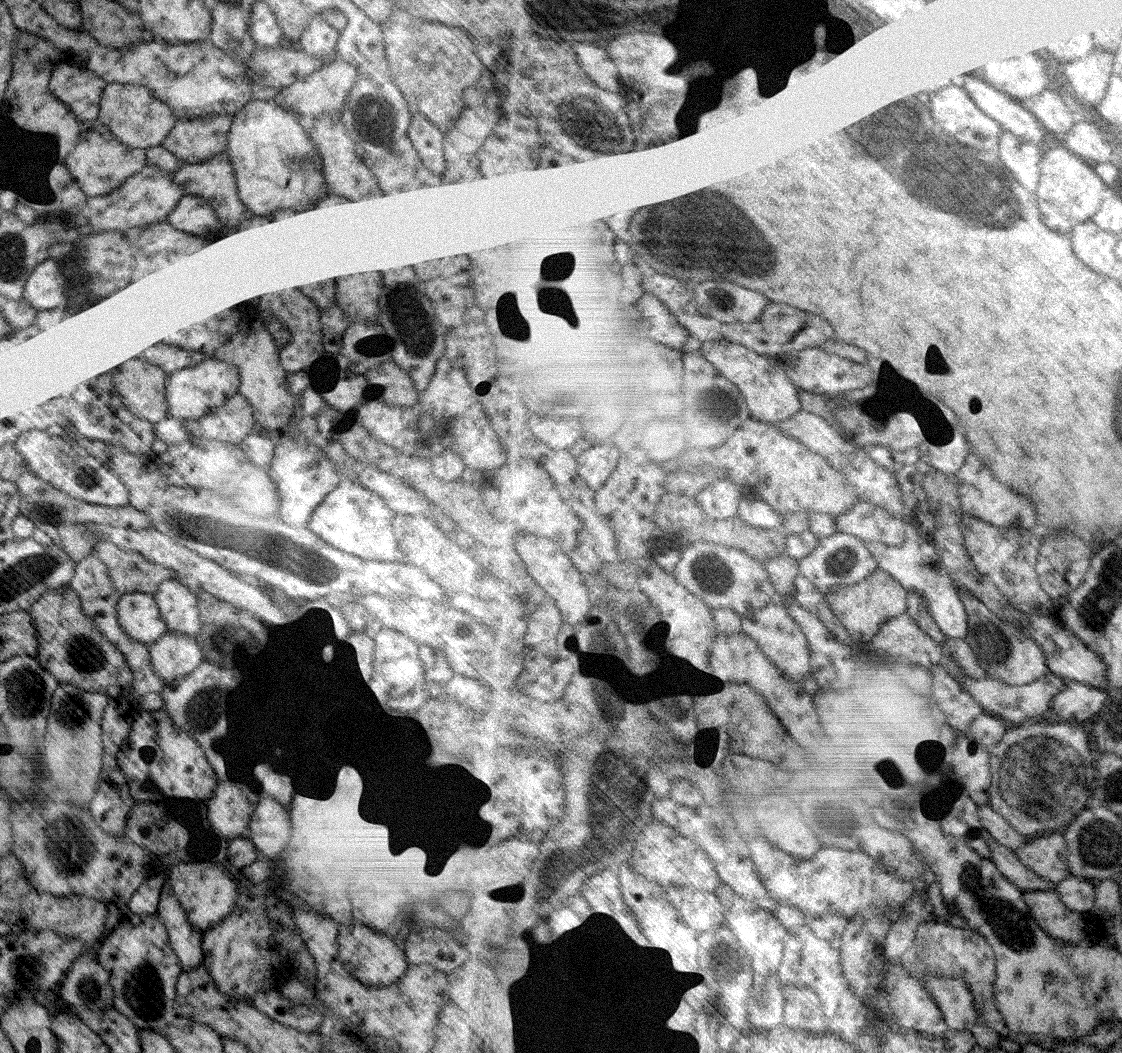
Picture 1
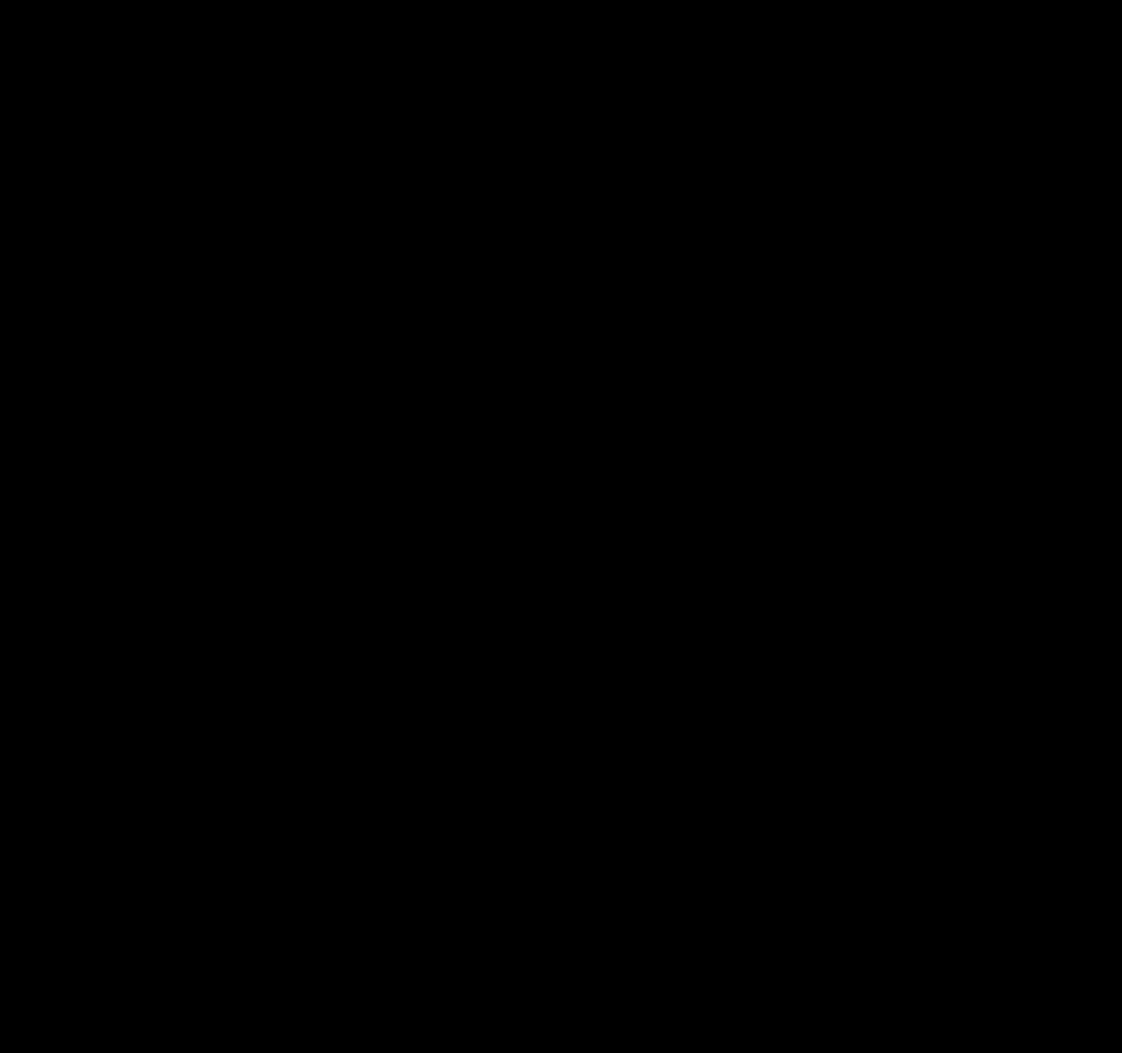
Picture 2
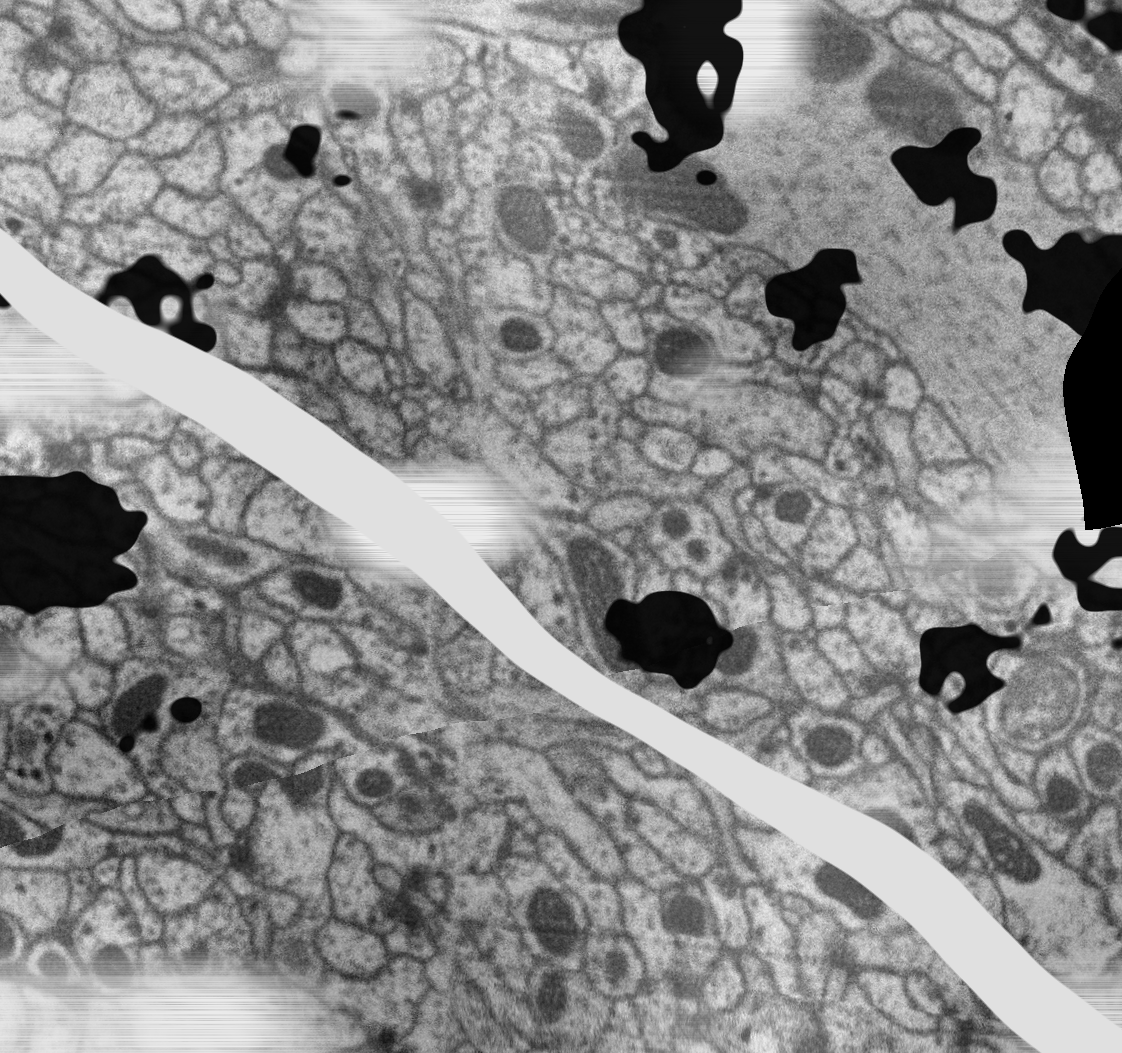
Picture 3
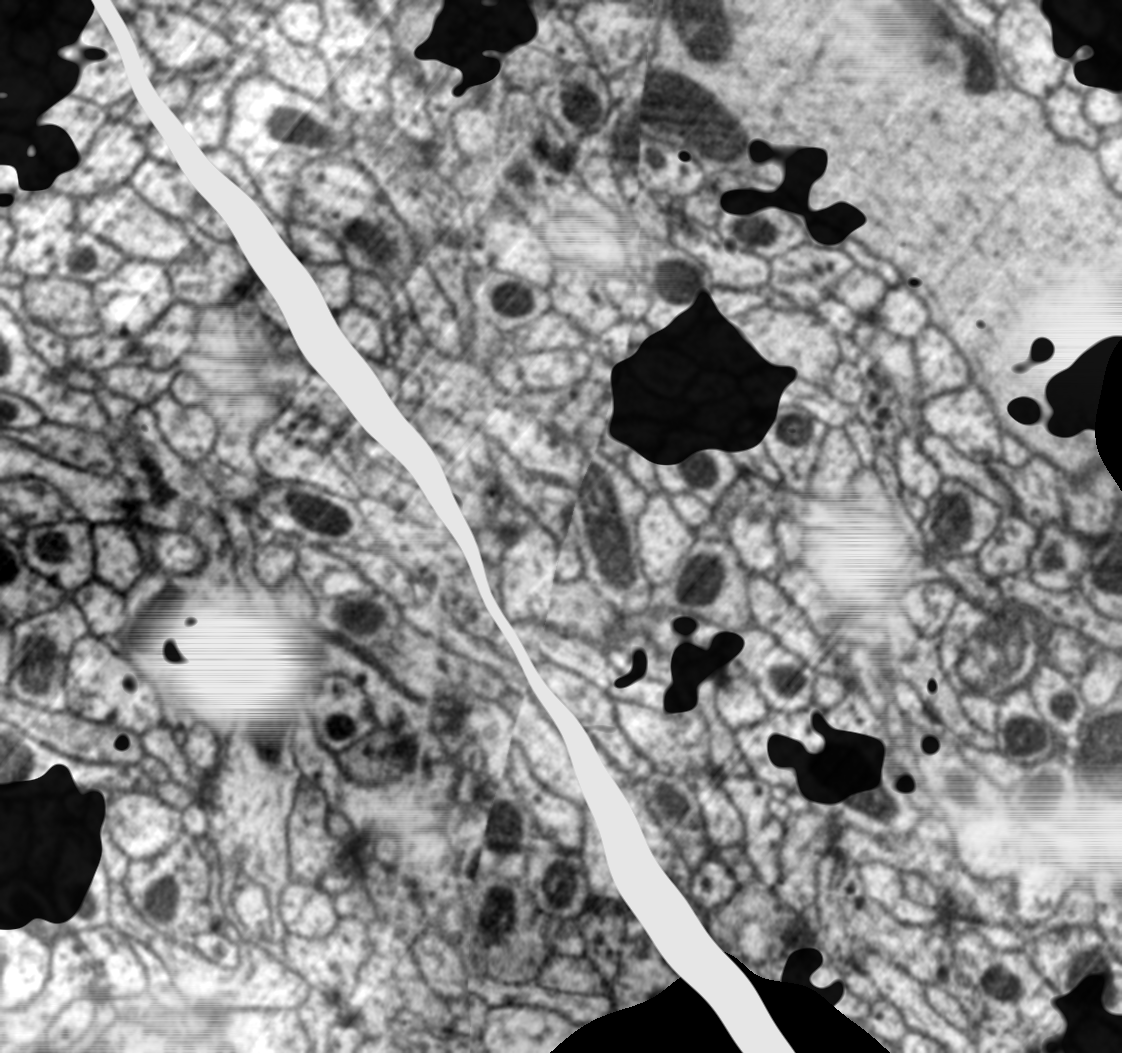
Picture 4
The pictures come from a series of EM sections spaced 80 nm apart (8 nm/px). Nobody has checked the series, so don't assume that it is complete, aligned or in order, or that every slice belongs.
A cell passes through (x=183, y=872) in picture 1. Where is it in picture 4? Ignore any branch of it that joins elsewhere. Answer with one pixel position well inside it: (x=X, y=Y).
(x=142, y=826)

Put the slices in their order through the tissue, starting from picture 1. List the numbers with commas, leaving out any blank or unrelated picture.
1, 3, 4

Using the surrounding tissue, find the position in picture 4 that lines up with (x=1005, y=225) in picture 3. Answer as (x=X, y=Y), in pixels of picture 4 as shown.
(x=1011, y=154)

